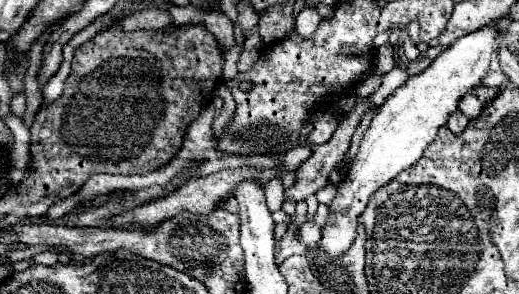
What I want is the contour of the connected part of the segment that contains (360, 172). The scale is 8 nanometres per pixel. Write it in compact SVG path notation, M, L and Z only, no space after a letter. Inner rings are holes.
M492 25L460 37L444 53L440 53L426 71L410 77L378 107L360 141L360 149L350 163L348 175L336 187L328 221L322 227L322 239L318 247L324 249L328 257L326 263L350 249L356 239L358 217L366 209L372 195L422 157L424 149L434 141L438 129L444 127L448 117L458 109L458 101L480 85L488 73L494 41L496 29Z

